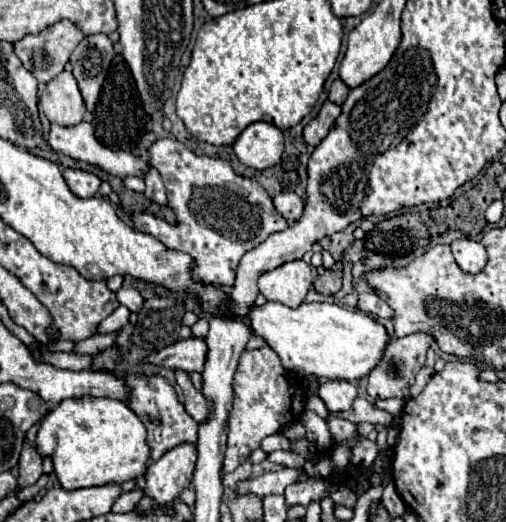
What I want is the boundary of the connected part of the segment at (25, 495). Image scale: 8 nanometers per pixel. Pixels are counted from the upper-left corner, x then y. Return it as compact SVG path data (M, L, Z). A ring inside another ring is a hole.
M43 473L43 475L39 477L39 481L33 483L31 487L23 487L23 489L19 489L19 491L17 491L17 499L21 499L21 501L31 501L31 499L33 499L33 497L47 485L47 481L49 481L49 475Z

